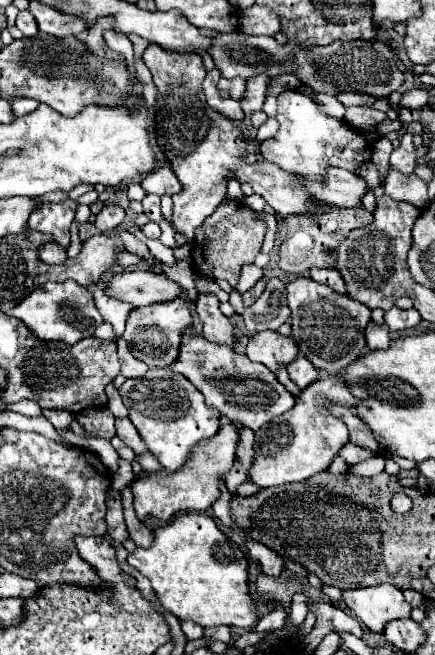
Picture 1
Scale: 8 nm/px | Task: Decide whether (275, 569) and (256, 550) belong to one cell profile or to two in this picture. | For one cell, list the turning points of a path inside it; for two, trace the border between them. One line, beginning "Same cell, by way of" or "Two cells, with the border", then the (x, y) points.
Same cell, by way of (267, 560)

